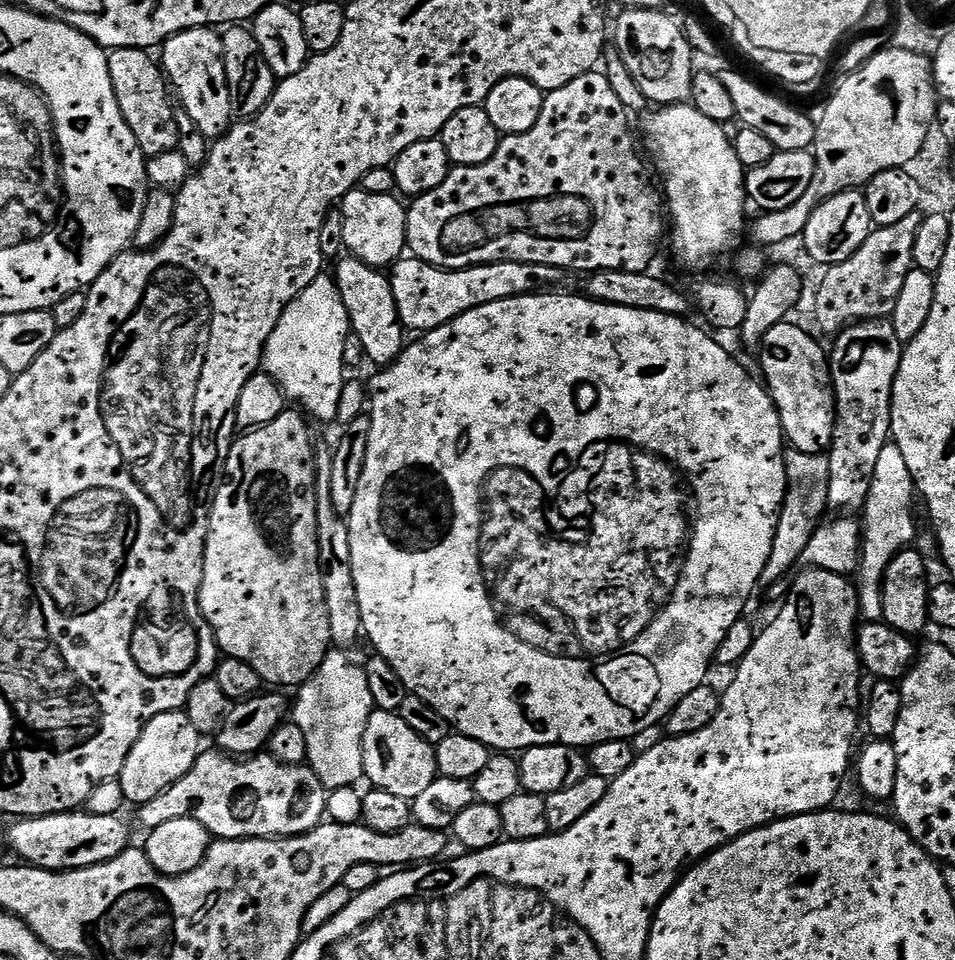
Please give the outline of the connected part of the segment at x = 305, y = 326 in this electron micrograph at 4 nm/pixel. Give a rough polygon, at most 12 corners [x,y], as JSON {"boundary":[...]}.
{"boundary":[[322,274],[284,306],[263,371],[336,420],[348,311]]}

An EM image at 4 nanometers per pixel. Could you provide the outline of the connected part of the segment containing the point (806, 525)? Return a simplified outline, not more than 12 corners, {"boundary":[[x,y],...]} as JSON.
{"boundary":[[785,451],[788,493],[764,586],[783,581],[825,519],[827,455]]}

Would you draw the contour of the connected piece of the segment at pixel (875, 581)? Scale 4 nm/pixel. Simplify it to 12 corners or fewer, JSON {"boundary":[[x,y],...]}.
{"boundary":[[902,450],[881,451],[862,509],[854,582],[865,623],[883,619],[886,566],[918,535]]}

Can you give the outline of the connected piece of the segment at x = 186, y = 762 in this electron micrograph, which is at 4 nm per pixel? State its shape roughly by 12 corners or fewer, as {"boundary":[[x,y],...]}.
{"boundary":[[187,711],[145,724],[118,777],[125,801],[158,798],[195,766]]}

